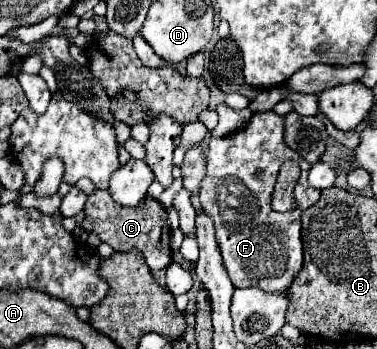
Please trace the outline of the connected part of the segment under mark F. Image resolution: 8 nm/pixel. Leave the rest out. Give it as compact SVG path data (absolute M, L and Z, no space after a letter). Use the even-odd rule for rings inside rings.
M263 112L263 114L253 114L249 124L225 138L211 138L209 148L207 148L207 174L201 180L199 196L201 196L201 206L209 218L213 218L215 230L217 230L217 240L219 240L219 250L223 254L223 264L229 272L229 278L235 288L247 288L255 286L265 292L285 292L293 278L299 274L303 266L303 244L301 244L301 214L307 210L311 204L319 200L319 190L311 188L307 184L307 172L309 172L309 162L301 160L299 154L293 154L291 148L285 146L283 142L283 120L275 112ZM285 160L295 160L301 166L301 178L295 188L295 198L297 198L297 208L289 210L285 214L279 214L271 210L271 192L275 186L277 172ZM255 172L261 172L257 178Z

